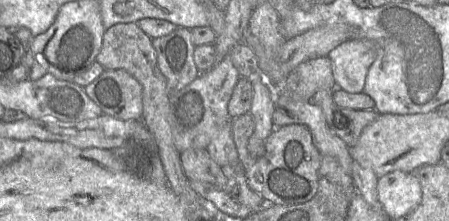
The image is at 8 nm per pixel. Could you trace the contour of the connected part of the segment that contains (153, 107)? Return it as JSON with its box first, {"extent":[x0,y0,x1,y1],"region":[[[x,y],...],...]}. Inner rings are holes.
{"extent":[96,22,200,201],"region":[[[136,22],[118,23],[105,30],[102,47],[96,61],[105,69],[123,69],[131,74],[142,86],[142,121],[153,135],[159,149],[159,155],[167,177],[167,185],[181,201],[200,201],[183,172],[180,153],[175,147],[169,122],[170,95],[167,92],[166,78],[157,63],[156,51],[152,39],[144,33]]]}

